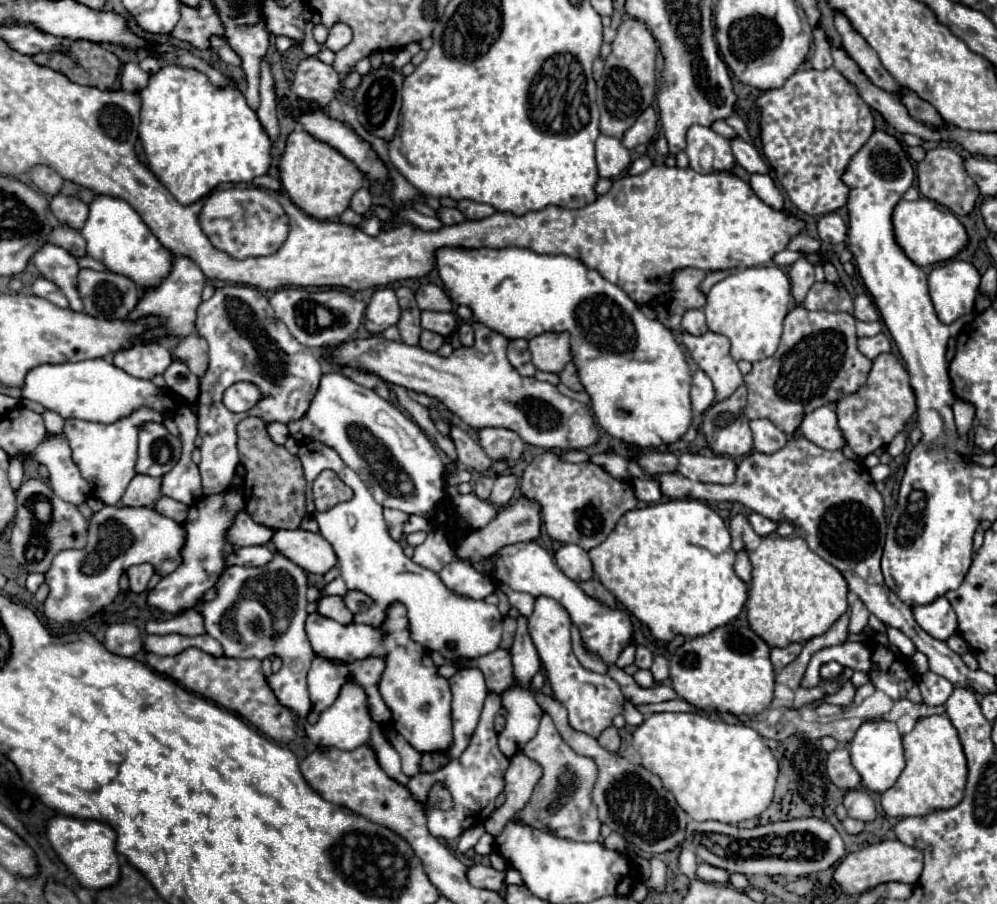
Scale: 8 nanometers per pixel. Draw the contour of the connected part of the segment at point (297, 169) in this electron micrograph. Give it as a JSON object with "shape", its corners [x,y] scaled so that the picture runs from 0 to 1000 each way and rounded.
{"shape":[[[293,145],[287,154],[287,165],[281,176],[281,200],[291,220],[315,242],[339,242],[349,229],[353,216],[363,207],[363,189],[341,167],[325,156],[319,156],[307,145]]]}

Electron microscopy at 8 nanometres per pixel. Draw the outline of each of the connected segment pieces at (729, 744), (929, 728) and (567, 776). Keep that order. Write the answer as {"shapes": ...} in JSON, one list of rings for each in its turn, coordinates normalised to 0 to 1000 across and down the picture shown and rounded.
{"shapes":[[[[656,789],[636,809],[634,826],[696,908],[738,913],[762,904],[774,886],[780,842],[750,802],[730,802],[698,789]]],[[[949,791],[927,793],[919,804],[905,815],[909,851],[901,860],[899,868],[885,877],[885,895],[893,904],[931,902],[939,895],[959,893],[967,882],[969,866],[969,837],[961,817],[961,811]]],[[[544,793],[538,815],[526,826],[526,835],[544,846],[546,860],[538,868],[530,890],[524,895],[522,908],[560,926],[570,926],[576,930],[600,930],[602,908],[598,904],[598,893],[592,884],[592,875],[600,857],[596,842],[578,835],[570,826],[570,822],[562,817],[562,811],[558,809],[552,793]]]]}

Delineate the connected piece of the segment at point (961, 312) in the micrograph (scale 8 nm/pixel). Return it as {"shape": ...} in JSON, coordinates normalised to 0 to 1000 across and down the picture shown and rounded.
{"shape":[[[949,289],[931,304],[933,329],[941,353],[947,360],[977,344],[977,331],[983,315],[983,302],[975,291]]]}

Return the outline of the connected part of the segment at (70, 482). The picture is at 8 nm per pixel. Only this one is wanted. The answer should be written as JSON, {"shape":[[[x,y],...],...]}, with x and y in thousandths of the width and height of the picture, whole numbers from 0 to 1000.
{"shape":[[[48,479],[44,483],[44,490],[40,490],[40,494],[32,499],[32,503],[16,503],[16,508],[20,510],[28,506],[48,517],[50,539],[60,552],[72,559],[80,559],[82,554],[88,552],[90,539],[82,530],[76,512],[72,510],[72,499],[64,479],[56,479],[56,481]]]}

